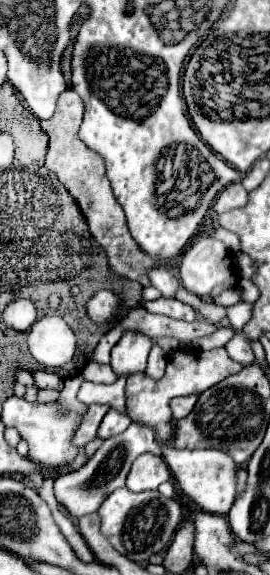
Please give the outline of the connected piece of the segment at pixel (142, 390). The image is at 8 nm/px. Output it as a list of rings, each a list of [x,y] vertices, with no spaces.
[[[215,348],[211,352],[195,350],[195,354],[193,352],[175,352],[175,354],[171,354],[171,360],[167,364],[167,372],[159,382],[149,380],[145,374],[127,378],[125,396],[127,396],[127,404],[129,404],[129,414],[139,424],[157,428],[157,436],[161,436],[161,440],[169,440],[171,434],[173,434],[170,400],[179,396],[189,396],[189,394],[201,394],[207,388],[225,380],[227,376],[237,374],[241,368],[245,368],[245,366],[233,362],[229,358],[229,354],[225,352],[225,348]]]

